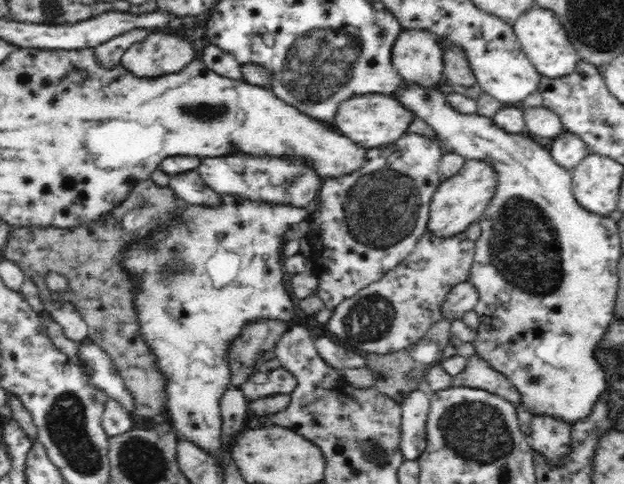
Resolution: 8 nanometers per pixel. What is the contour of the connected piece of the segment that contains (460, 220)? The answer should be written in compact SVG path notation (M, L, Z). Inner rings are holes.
M466 159L461 171L440 182L431 196L431 201L428 203L429 213L425 234L448 238L464 232L469 225L483 217L485 208L489 205L489 200L495 191L495 186L494 171L487 162Z

